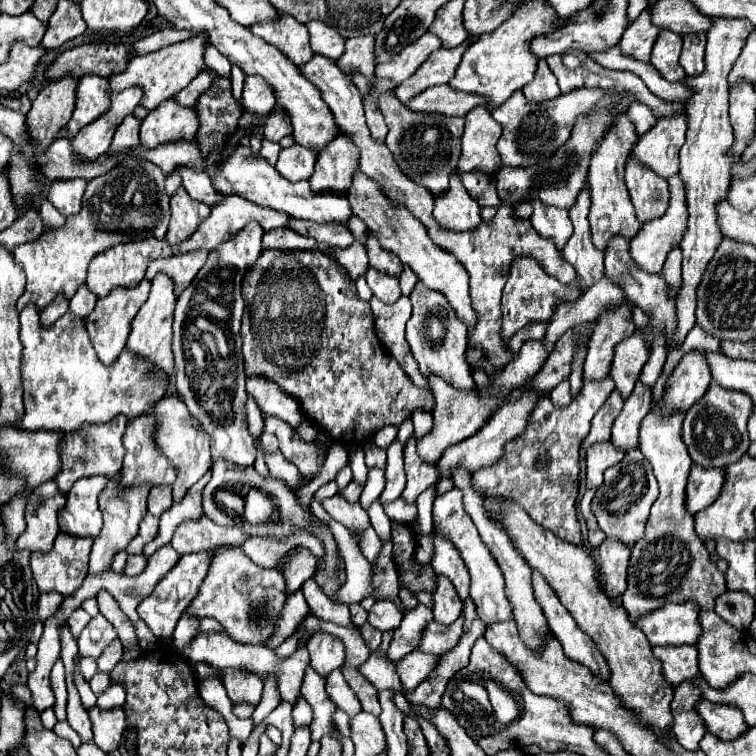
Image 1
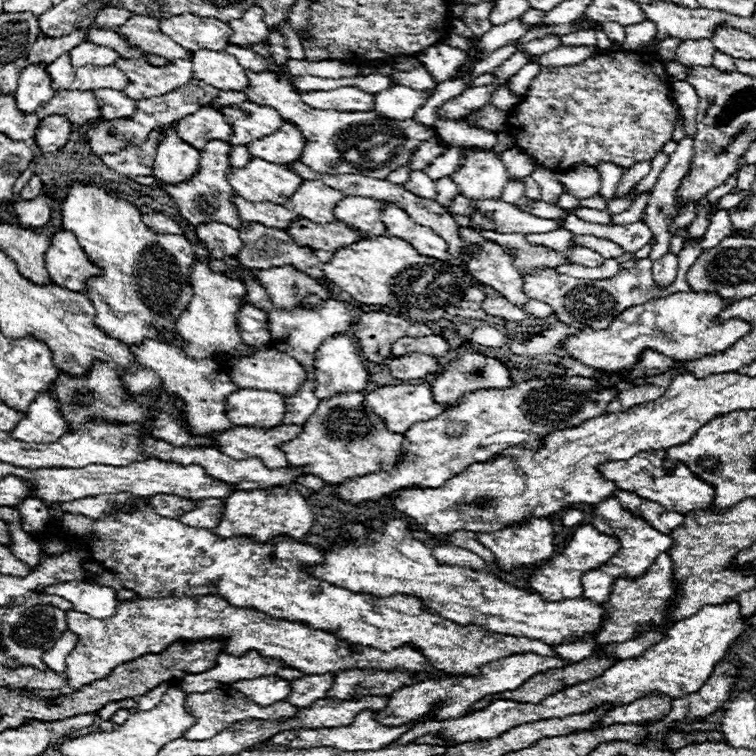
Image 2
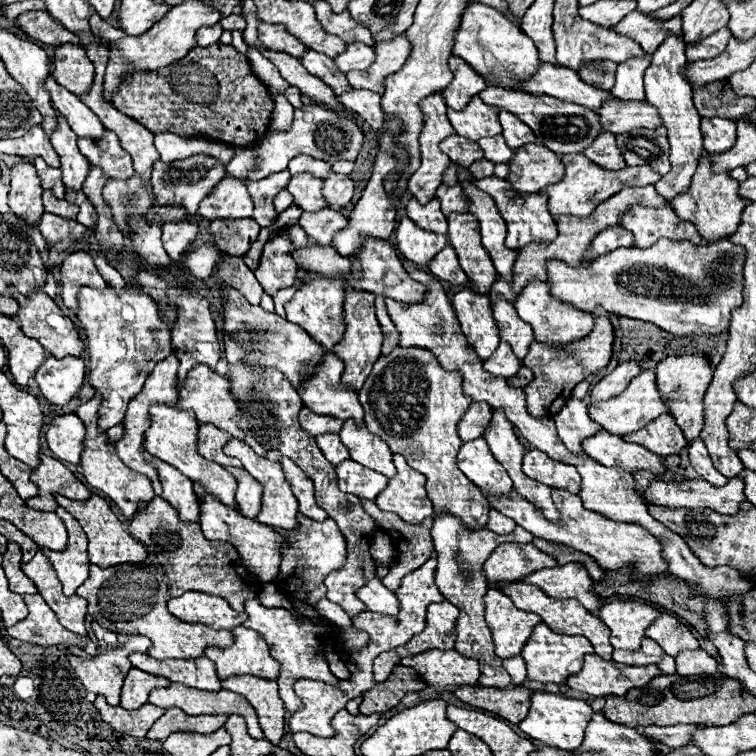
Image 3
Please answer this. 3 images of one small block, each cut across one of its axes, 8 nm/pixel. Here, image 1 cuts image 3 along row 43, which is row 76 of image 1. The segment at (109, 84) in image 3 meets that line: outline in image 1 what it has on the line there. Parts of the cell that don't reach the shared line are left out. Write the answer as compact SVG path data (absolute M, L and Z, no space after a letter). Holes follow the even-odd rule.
M198 34L198 36L192 36L184 42L178 42L178 44L166 46L166 48L160 48L152 54L134 58L128 64L128 70L112 76L110 88L112 90L124 90L128 86L140 86L140 88L144 88L144 96L142 96L140 104L148 110L154 110L160 102L176 96L182 88L186 88L190 84L190 80L206 68L206 64L204 64L206 48L208 48L208 36Z

